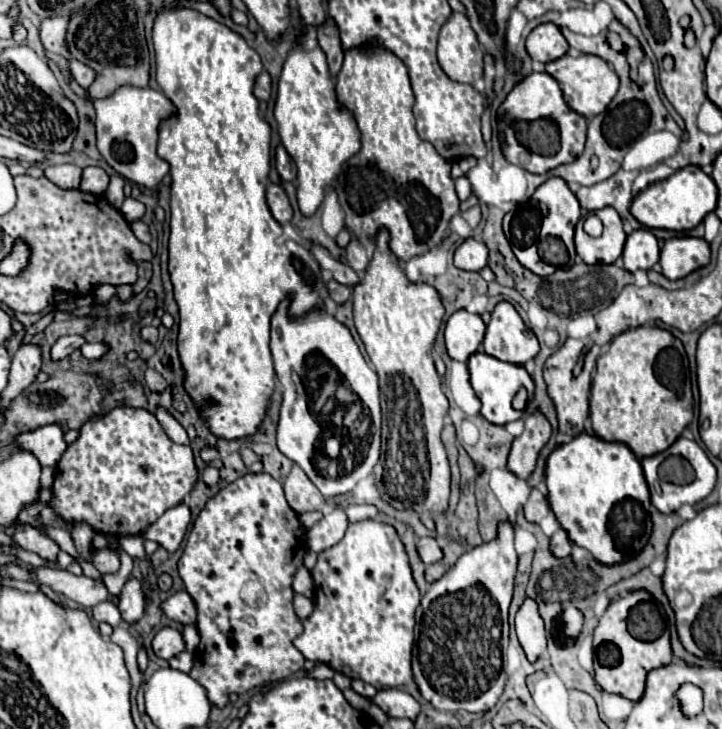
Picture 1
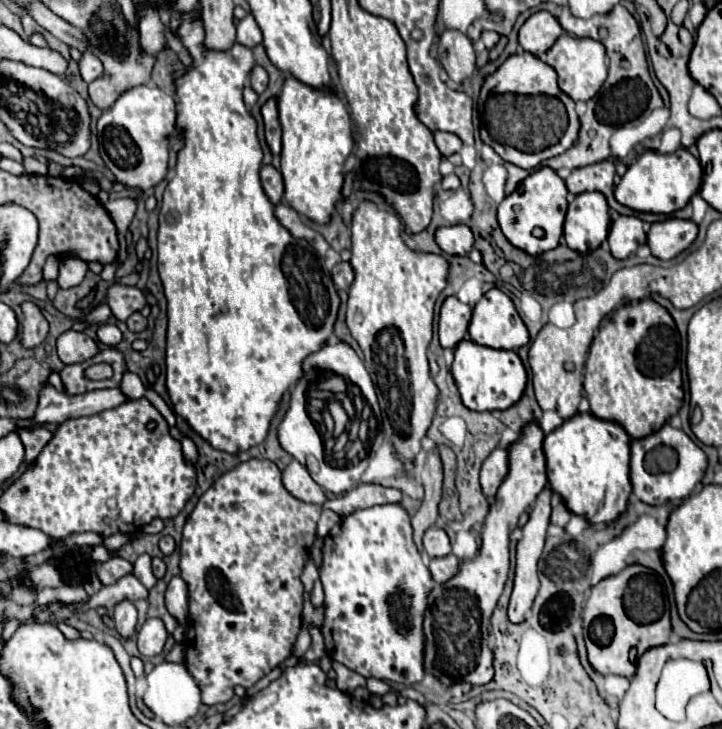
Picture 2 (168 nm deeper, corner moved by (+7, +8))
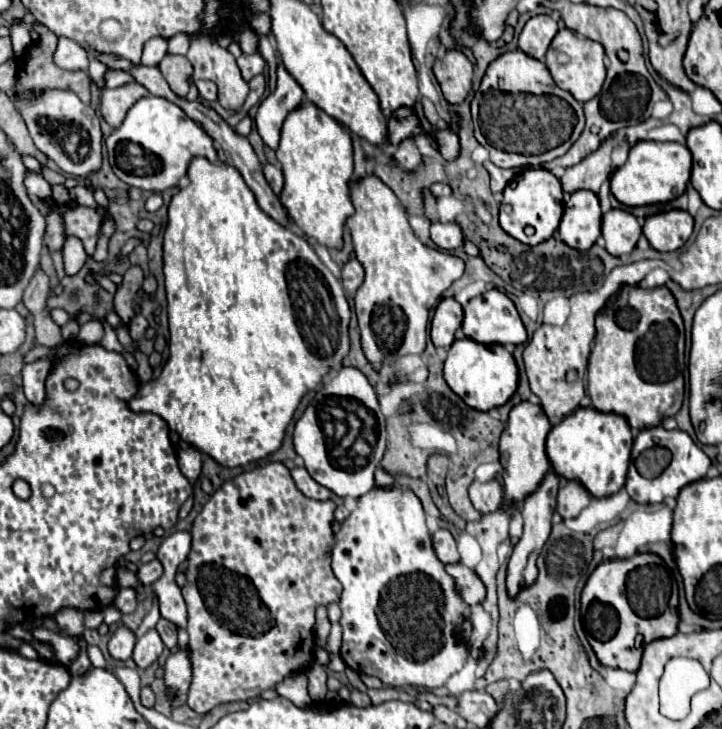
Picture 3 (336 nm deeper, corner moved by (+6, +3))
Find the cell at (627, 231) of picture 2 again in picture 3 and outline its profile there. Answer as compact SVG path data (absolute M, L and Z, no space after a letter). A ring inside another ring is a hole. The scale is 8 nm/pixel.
M610 209L602 217L602 237L606 251L612 255L628 255L636 247L642 227L638 219L624 209Z

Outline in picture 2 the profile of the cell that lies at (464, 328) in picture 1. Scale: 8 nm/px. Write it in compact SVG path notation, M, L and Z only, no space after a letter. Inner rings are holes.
M449 296L439 314L439 340L443 348L455 348L467 334L471 322L471 308L459 302L455 296Z

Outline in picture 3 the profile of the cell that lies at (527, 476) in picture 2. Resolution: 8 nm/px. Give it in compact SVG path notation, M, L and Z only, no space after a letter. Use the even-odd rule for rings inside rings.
M520 401L510 409L508 423L500 439L500 463L504 467L504 499L508 503L520 503L520 499L524 499L528 491L534 491L536 483L540 483L540 479L544 479L544 475L552 469L546 455L546 435L550 427L552 425L542 405Z

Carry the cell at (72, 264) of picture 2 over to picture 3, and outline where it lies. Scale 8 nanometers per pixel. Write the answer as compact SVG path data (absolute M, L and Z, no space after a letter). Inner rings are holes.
M68 237L64 243L64 267L68 275L76 275L86 261L86 251L78 237Z

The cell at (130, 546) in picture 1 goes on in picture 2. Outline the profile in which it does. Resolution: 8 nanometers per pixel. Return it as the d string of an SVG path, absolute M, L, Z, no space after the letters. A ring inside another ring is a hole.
M140 557L134 563L133 574L134 576L148 589L151 590L153 586L157 583L152 571L152 558Z

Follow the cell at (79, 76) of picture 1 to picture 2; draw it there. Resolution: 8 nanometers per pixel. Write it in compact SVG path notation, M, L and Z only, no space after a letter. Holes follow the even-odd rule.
M83 52L81 60L77 64L79 64L79 74L81 74L81 78L85 82L93 82L95 78L99 78L103 74L101 62L93 54L89 54L89 52Z

